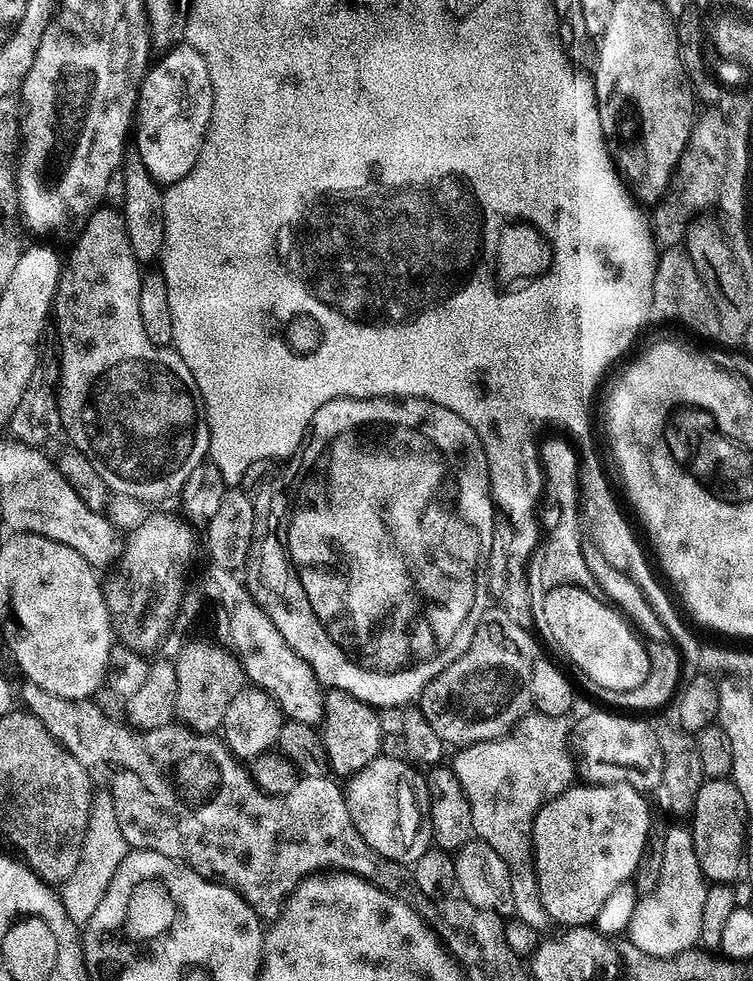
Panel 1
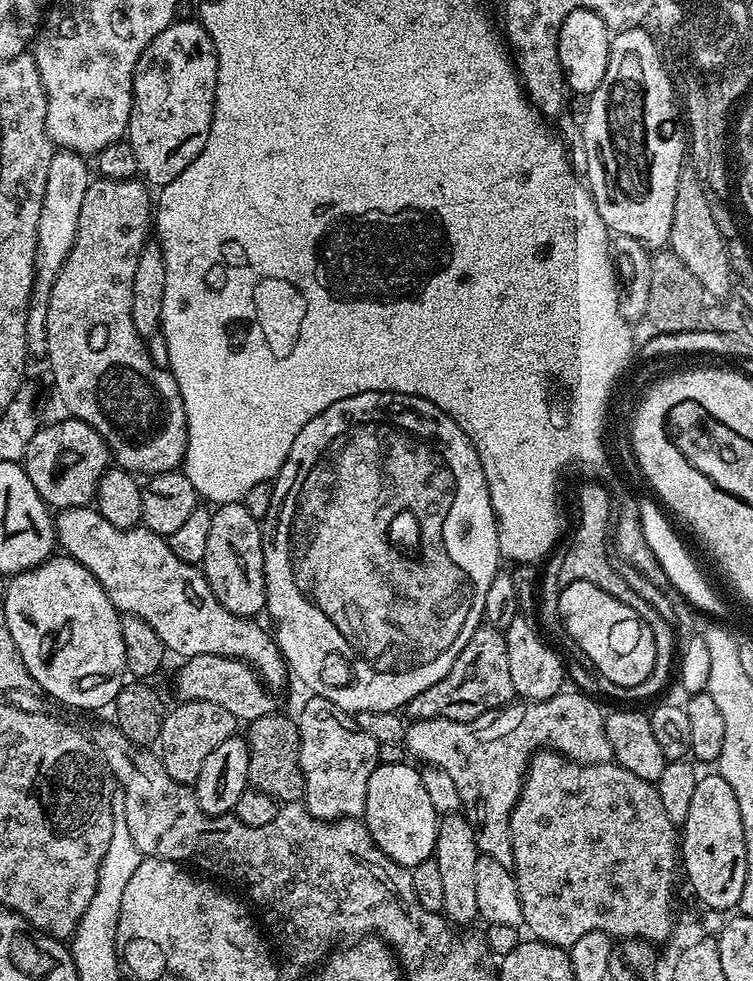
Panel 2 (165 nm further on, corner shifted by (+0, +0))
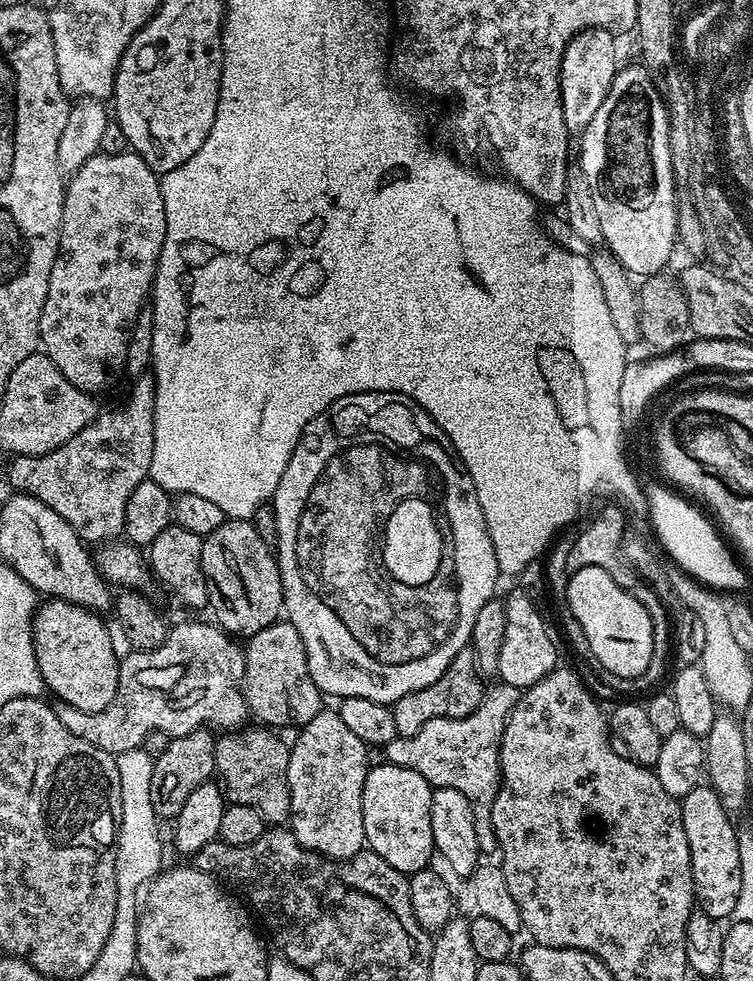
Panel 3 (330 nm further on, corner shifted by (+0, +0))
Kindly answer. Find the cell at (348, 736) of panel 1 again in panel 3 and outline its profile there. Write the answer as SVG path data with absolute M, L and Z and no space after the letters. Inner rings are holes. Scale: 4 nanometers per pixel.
M322 710L308 724L299 729L296 741L291 741L288 753L288 781L290 782L290 831L304 848L316 852L327 860L349 860L357 856L365 847L364 827L362 826L362 790L368 777L369 745L353 734L342 722L339 711Z

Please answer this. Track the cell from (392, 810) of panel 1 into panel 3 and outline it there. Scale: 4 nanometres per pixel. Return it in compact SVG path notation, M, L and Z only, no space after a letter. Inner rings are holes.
M387 762L369 767L362 790L362 826L367 847L378 853L394 870L411 874L429 867L434 860L430 826L431 784L414 770Z

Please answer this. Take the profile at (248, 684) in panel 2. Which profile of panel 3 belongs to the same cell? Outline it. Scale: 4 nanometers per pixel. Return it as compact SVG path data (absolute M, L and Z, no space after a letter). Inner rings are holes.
M287 622L271 624L269 628L258 630L258 634L247 637L243 645L244 650L244 700L247 702L253 717L257 716L259 723L271 726L273 729L281 730L287 724L303 726L310 722L322 711L322 693L314 678L310 678L310 666L306 662L306 646L302 646L302 638L298 630Z

